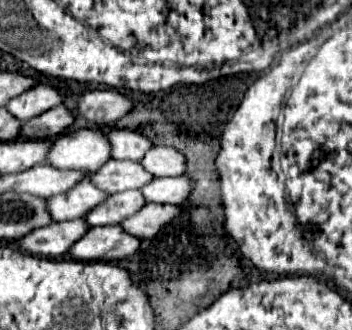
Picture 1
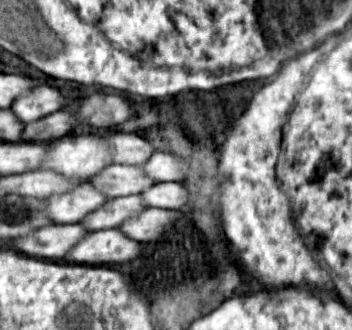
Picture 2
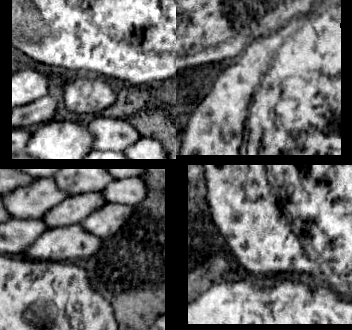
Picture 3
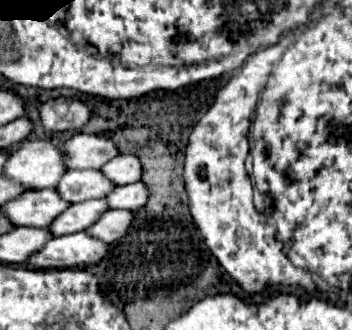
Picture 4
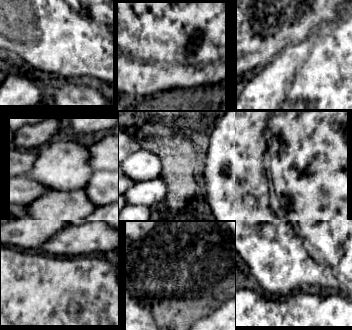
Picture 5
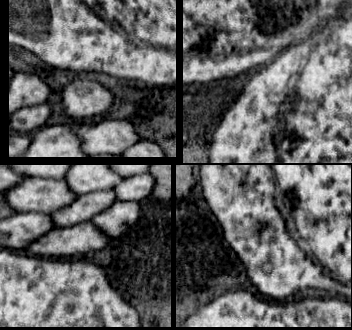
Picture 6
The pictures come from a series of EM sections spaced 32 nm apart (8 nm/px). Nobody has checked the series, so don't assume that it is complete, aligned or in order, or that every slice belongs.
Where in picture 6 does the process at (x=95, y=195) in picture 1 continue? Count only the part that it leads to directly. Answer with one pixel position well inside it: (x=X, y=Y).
(x=32, y=194)

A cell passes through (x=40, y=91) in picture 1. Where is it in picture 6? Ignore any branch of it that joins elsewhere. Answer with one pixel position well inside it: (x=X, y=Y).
(x=26, y=89)

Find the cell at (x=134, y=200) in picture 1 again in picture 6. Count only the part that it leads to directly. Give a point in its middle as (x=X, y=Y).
(x=83, y=208)

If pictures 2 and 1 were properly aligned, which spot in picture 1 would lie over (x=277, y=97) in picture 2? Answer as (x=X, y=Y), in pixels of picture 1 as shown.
(x=270, y=89)

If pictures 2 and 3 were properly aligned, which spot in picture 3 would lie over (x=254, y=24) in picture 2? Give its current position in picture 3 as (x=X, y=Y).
(x=219, y=6)

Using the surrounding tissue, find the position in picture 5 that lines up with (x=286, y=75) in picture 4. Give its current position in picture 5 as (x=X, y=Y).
(x=314, y=73)

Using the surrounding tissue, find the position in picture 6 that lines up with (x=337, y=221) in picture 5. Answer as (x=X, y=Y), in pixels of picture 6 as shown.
(x=335, y=221)

